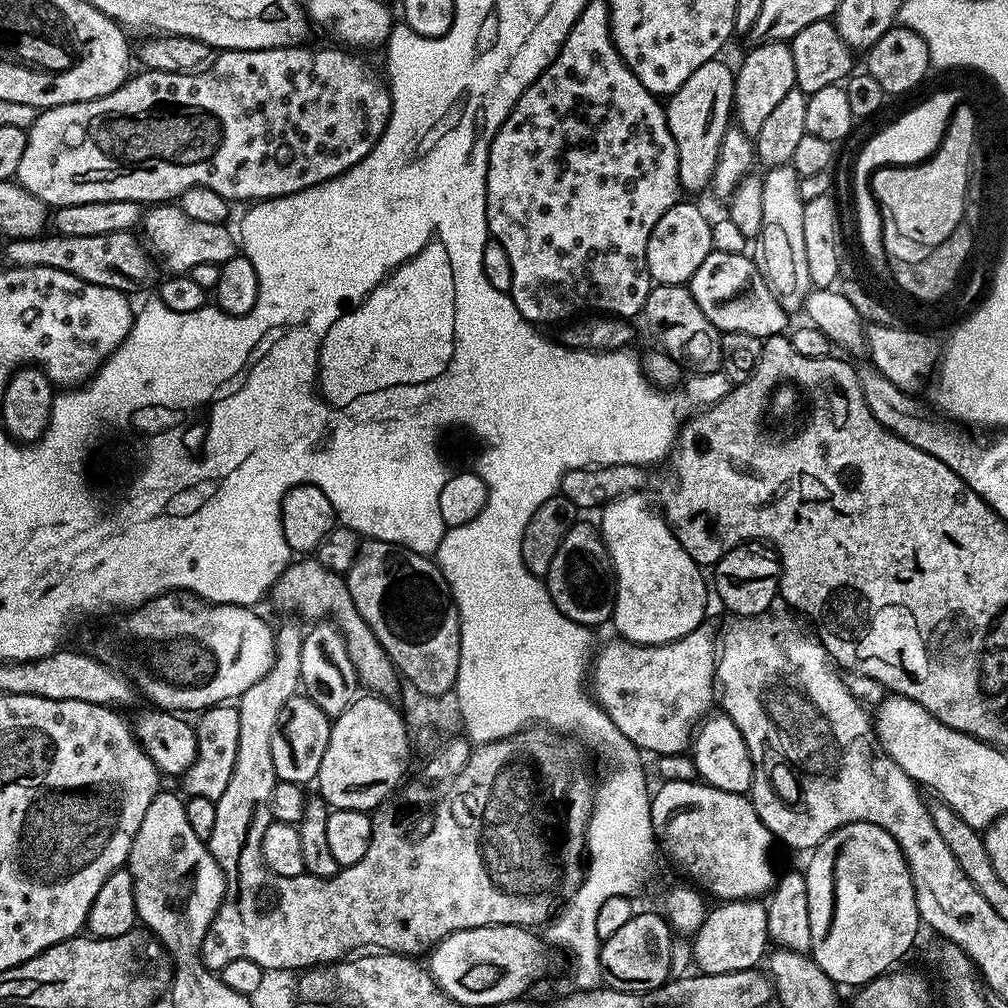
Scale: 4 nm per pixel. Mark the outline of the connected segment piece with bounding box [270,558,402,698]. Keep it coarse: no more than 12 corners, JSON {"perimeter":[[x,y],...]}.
{"perimeter":[[293,559],[270,600],[335,624],[357,681],[395,697],[402,677],[358,614],[347,579]]}

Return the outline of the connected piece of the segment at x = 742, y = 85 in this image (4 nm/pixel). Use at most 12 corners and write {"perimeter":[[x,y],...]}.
{"perimeter":[[755,45],[735,73],[734,120],[756,137],[795,89],[791,45]]}

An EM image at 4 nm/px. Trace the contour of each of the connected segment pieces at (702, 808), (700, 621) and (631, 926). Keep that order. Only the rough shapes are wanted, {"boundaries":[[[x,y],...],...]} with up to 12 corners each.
{"boundaries":[[[651,793],[655,841],[720,902],[771,893],[774,837],[747,795]],[[643,491],[603,505],[611,627],[669,644],[704,620],[701,565]],[[637,911],[600,945],[600,979],[627,992],[668,983],[674,933]]]}

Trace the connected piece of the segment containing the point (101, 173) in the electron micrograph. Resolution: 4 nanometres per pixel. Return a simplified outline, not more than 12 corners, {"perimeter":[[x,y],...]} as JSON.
{"perimeter":[[221,51],[41,111],[46,206],[229,202],[362,162],[351,51]]}

